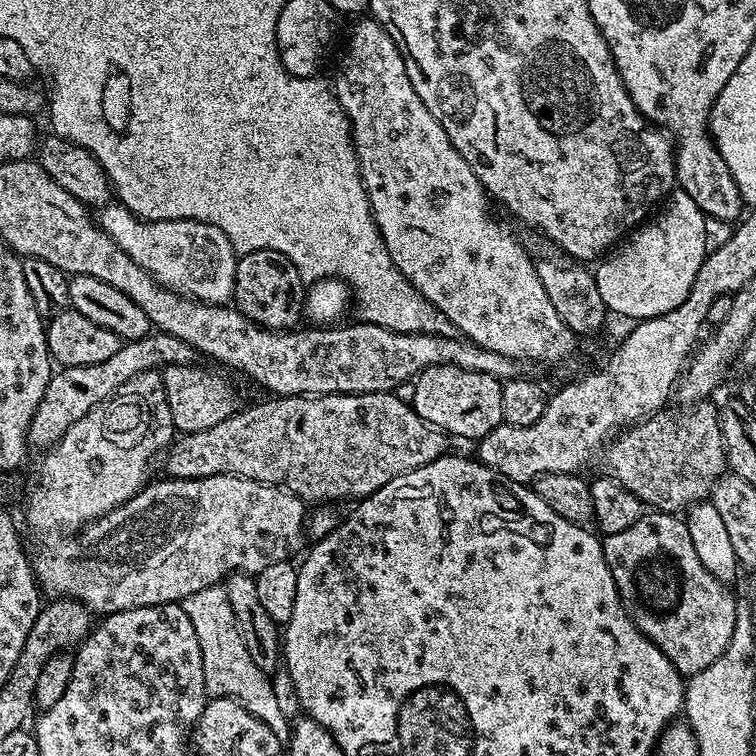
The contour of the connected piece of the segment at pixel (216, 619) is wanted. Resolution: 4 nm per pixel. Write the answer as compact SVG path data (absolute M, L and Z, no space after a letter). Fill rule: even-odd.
M212 584L206 590L198 590L198 594L190 594L182 601L182 607L194 622L194 634L198 634L198 642L202 650L202 670L204 671L204 690L209 697L228 696L237 700L243 708L250 710L254 718L266 722L270 730L280 741L287 741L290 735L290 721L282 714L278 702L274 699L274 690L269 673L258 670L246 651L242 642L242 634L238 634L238 626L234 622L234 610L230 610L230 600L226 598L226 590L220 584Z

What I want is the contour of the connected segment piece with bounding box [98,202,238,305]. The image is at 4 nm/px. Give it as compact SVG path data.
M109 202L99 209L98 223L103 232L120 247L142 270L151 274L161 288L177 292L180 296L191 296L203 304L227 305L236 290L236 251L230 246L230 238L218 230L218 226L203 224L197 220L141 220L130 209L119 202Z

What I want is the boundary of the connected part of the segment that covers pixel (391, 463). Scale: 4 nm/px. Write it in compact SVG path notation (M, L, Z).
M375 392L374 394L342 394L341 396L278 396L268 398L265 404L256 404L253 408L241 407L239 410L227 416L218 426L210 426L210 430L198 430L181 435L173 439L166 455L163 457L164 468L169 477L173 480L193 480L194 478L206 478L207 476L241 476L257 480L263 484L274 484L278 488L285 488L305 502L334 502L332 500L352 500L359 502L365 496L374 494L386 482L406 474L410 470L418 470L418 466L426 466L426 462L434 462L438 457L449 451L449 437L427 420L423 420L413 410L411 403L400 401L395 392Z

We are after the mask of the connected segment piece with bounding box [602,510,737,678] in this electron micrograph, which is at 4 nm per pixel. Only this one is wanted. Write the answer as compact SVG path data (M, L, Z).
M652 510L641 516L629 529L604 536L602 543L606 566L610 566L620 601L627 608L637 630L650 642L654 642L654 646L658 646L666 658L670 658L681 676L687 678L706 670L706 666L710 666L710 662L714 662L714 658L726 650L730 634L734 634L737 597L732 596L733 589L729 585L714 578L714 574L710 574L710 570L698 562L698 554L694 554L694 542L690 542L687 523L671 512Z

